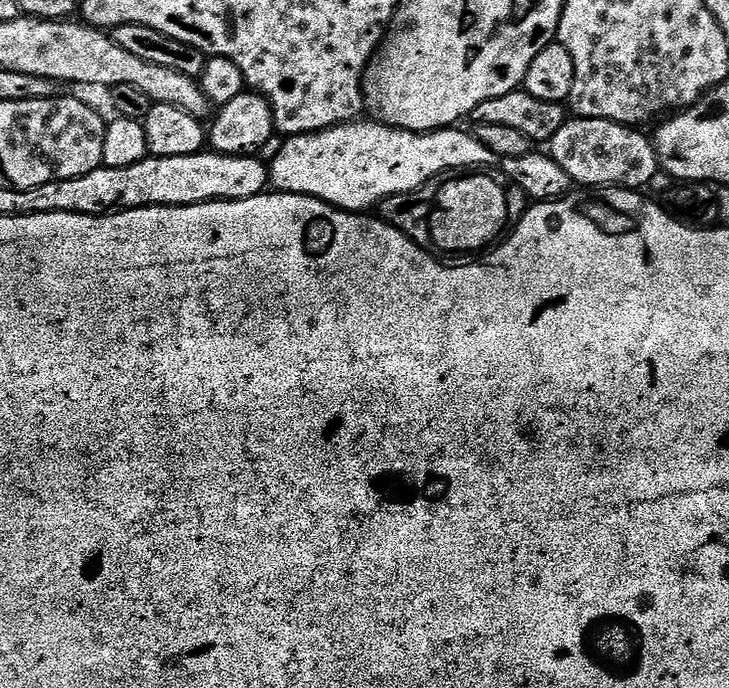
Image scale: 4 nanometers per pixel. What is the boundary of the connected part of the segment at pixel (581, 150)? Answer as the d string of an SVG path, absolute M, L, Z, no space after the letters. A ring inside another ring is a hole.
M602 118L565 119L562 130L554 134L550 142L550 154L562 170L572 179L573 185L588 190L598 188L647 189L656 172L661 171L656 156L656 146L651 139L643 136L636 126L610 122Z

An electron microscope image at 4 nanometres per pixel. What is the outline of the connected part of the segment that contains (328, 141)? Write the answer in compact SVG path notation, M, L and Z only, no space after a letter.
M357 118L350 124L336 124L332 128L324 128L321 132L311 132L310 134L302 134L301 136L290 136L283 141L284 145L276 152L276 157L270 160L268 164L268 183L277 192L289 192L290 194L302 194L303 196L313 196L322 202L326 202L335 208L341 208L344 212L367 213L369 210L375 209L381 200L387 196L397 196L403 192L415 192L417 188L422 187L430 178L435 176L443 177L448 174L451 168L460 168L456 170L480 170L483 164L497 163L498 157L491 152L486 146L482 146L482 142L476 140L475 135L471 131L459 132L459 127L439 128L437 132L411 132L410 130L402 130L394 128L391 124L381 124L371 118Z

